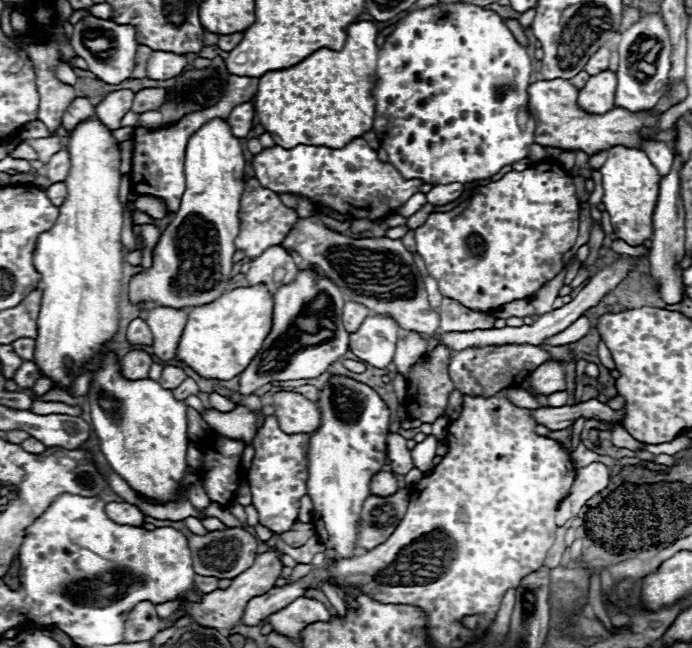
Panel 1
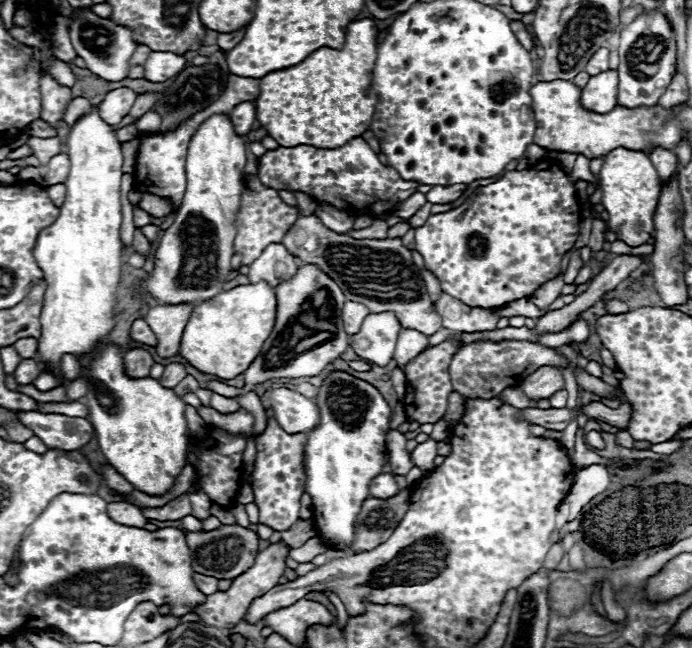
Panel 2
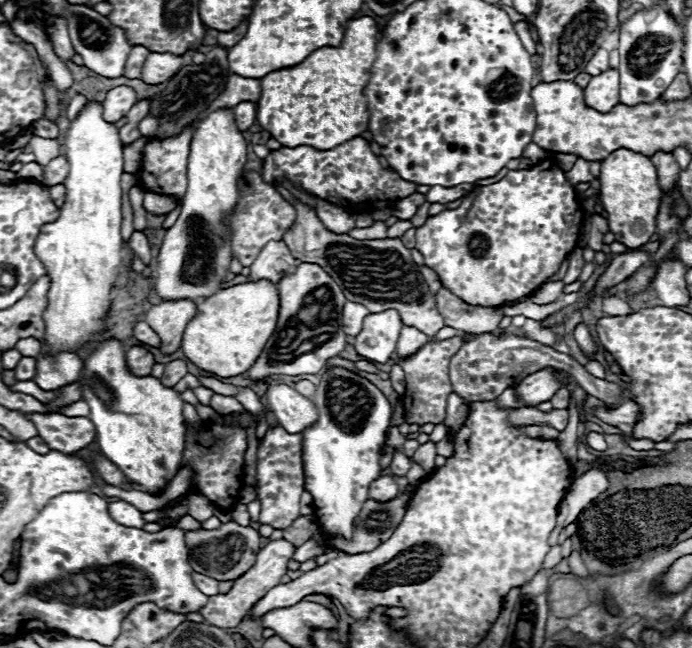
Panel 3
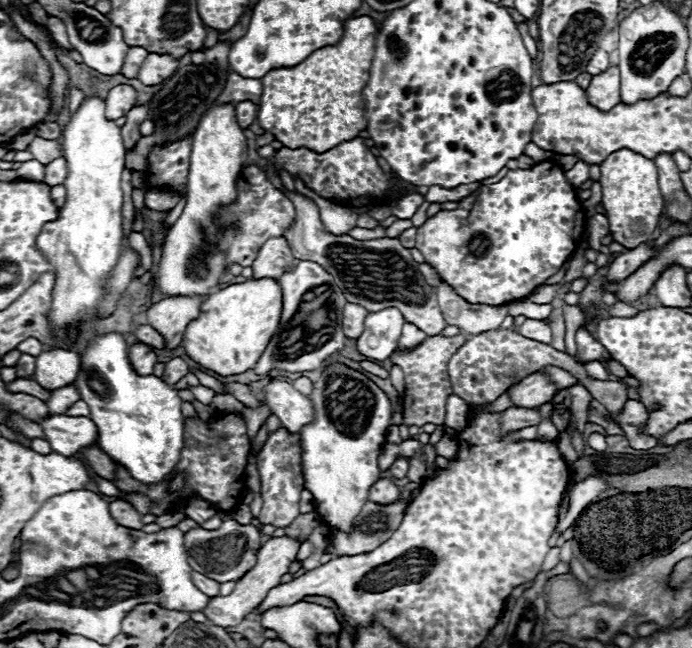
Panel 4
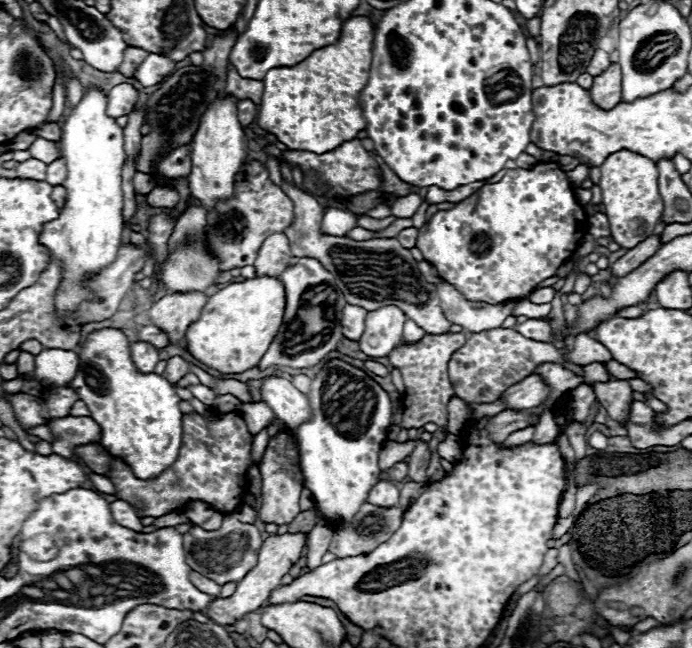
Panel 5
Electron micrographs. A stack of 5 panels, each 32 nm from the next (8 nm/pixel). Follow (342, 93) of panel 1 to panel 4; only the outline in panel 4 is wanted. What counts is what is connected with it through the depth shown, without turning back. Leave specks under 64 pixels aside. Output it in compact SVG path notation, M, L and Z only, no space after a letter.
M370 16L350 18L344 24L342 40L336 46L314 50L296 66L270 70L262 78L262 98L256 116L258 124L274 134L286 148L304 146L324 152L356 138L368 126L362 90L370 78L376 32L378 28Z

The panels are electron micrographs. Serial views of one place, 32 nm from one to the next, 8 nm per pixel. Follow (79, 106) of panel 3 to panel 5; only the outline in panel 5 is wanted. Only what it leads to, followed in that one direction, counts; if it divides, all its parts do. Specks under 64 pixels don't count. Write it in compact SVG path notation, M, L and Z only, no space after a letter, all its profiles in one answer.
M68 76L68 82L66 82L66 100L68 100L68 106L72 108L82 100L82 86L72 76Z

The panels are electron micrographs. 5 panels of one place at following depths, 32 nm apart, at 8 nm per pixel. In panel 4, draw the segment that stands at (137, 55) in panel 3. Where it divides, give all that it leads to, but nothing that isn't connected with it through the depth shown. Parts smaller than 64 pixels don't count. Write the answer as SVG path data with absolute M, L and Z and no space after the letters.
M132 46L132 50L128 50L128 54L126 54L122 74L128 76L128 68L132 68L132 66L134 66L134 68L140 68L146 56L148 56L148 50L146 50L146 48L142 48L142 46Z

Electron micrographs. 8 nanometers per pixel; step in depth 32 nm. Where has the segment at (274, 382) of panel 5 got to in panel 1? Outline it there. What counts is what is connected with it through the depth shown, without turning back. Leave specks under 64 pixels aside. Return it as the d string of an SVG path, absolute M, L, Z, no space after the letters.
M276 392L274 408L280 428L286 434L312 434L322 426L318 404L296 392Z

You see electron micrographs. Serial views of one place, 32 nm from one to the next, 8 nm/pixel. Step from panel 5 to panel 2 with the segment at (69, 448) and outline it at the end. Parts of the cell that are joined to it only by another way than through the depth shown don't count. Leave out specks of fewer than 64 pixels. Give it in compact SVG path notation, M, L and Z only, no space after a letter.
M18 412L18 420L28 426L36 438L48 448L78 450L90 442L94 428L86 418L72 418L64 414L40 414L40 412Z

